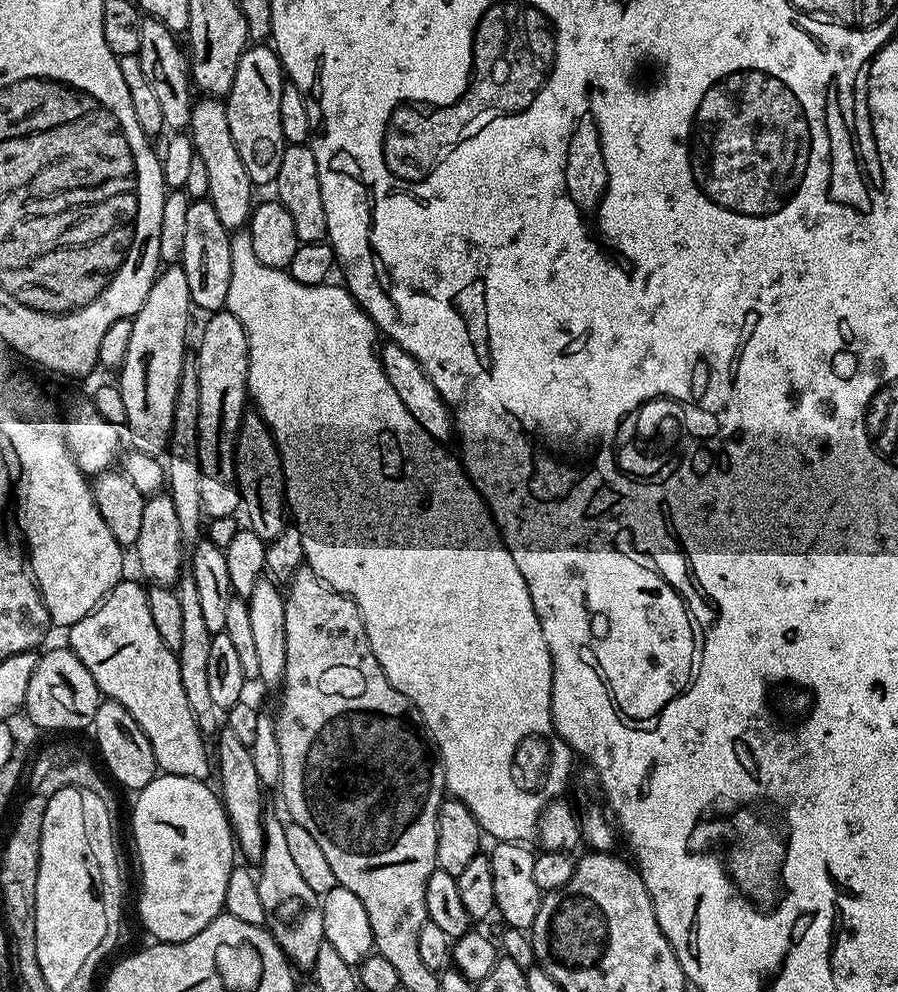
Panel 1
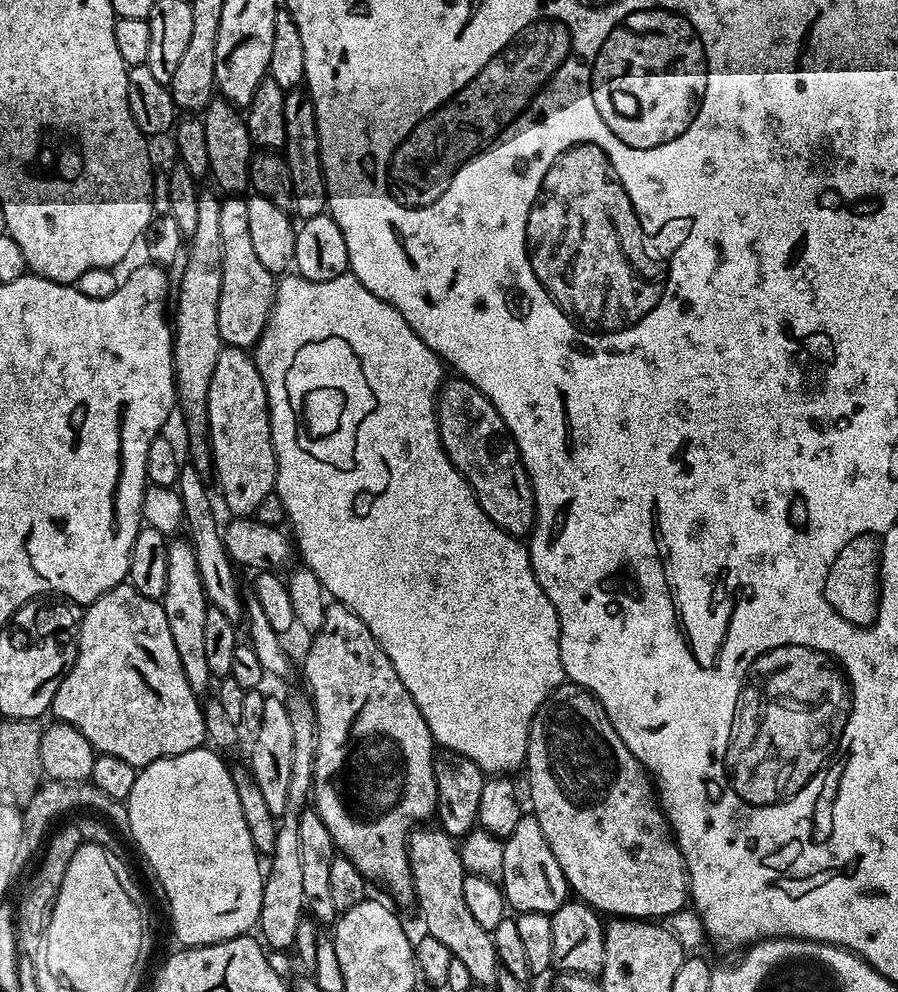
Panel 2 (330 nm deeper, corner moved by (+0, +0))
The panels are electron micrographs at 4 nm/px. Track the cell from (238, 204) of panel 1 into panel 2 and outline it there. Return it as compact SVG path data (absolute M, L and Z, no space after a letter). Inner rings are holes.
M225 195L220 202L222 237L222 290L218 302L218 334L229 348L255 349L272 316L277 277L258 259L250 239L250 225L243 195Z

